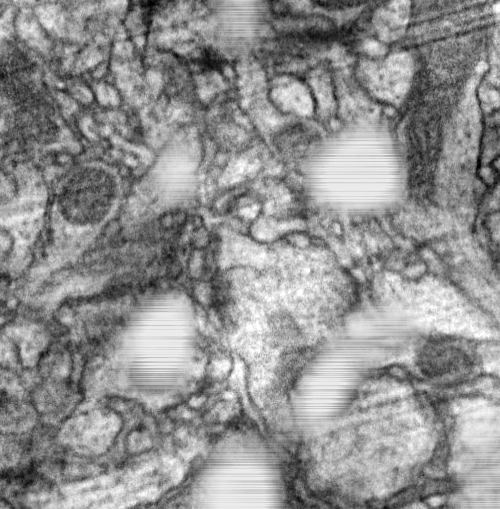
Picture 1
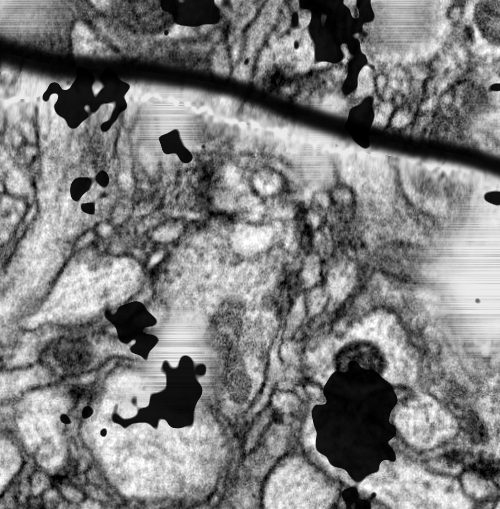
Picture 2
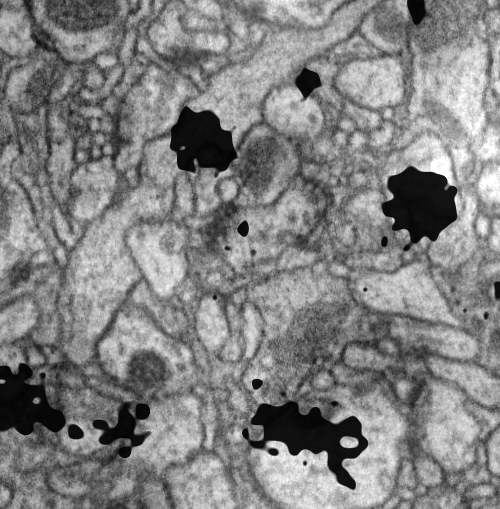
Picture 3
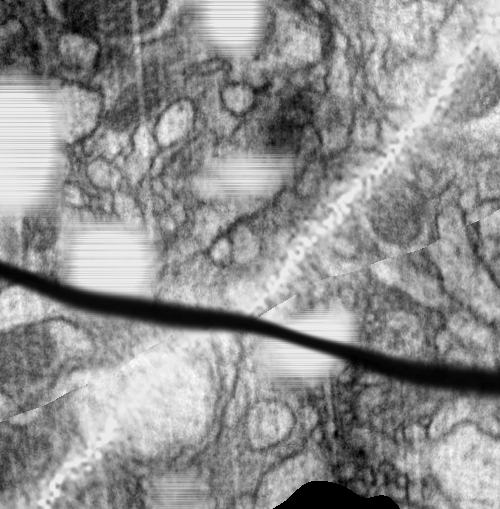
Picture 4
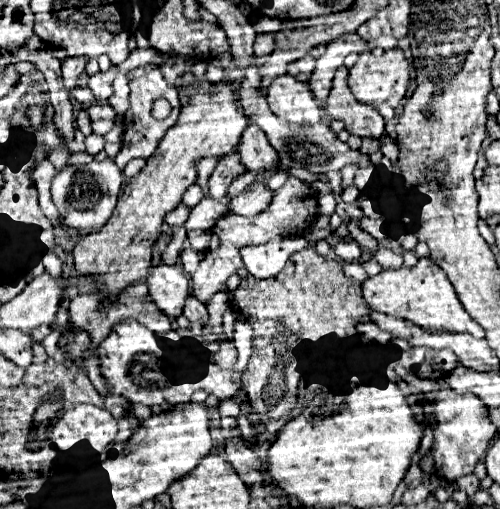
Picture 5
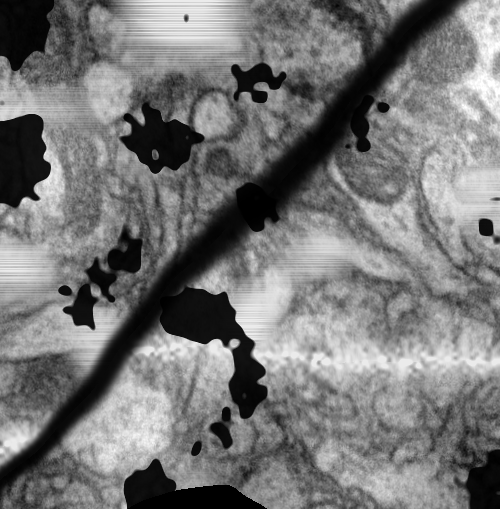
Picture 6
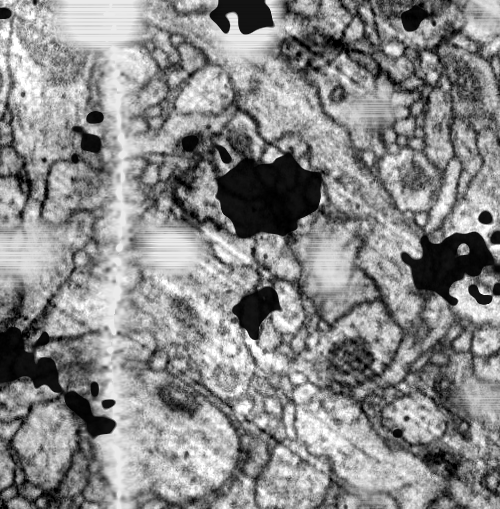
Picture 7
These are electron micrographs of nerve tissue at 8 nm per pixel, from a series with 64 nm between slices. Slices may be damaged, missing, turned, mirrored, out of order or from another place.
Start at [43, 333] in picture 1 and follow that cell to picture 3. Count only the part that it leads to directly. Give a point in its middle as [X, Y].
[7, 360]

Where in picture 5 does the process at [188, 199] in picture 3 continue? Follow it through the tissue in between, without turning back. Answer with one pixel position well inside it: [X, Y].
[175, 218]

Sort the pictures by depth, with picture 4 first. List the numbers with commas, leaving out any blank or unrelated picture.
4, 6, 1, 2, 5, 7, 3

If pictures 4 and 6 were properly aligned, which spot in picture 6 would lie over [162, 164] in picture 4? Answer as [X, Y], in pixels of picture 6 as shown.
[205, 161]

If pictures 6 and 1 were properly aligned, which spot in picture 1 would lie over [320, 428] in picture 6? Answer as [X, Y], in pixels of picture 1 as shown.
[176, 444]

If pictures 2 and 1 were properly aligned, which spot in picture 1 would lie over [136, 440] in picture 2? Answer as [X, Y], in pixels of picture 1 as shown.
[374, 445]

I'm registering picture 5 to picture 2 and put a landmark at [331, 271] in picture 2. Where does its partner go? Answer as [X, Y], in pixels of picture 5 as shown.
[182, 288]

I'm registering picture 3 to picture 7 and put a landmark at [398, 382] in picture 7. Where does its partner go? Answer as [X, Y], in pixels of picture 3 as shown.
[100, 395]

